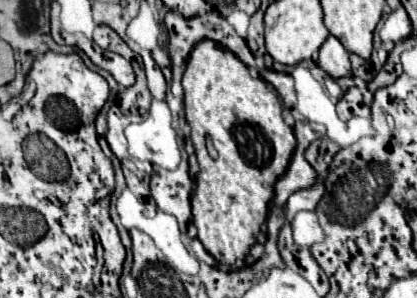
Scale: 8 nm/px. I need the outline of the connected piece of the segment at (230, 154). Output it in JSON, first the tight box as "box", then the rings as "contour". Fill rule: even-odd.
{"box":[183,40,297,266],"contour":[[[201,40],[193,48],[183,74],[183,90],[185,118],[191,126],[191,142],[199,160],[199,174],[195,178],[195,190],[191,196],[195,226],[205,250],[219,262],[233,266],[239,258],[245,258],[249,248],[257,242],[257,234],[267,218],[269,202],[273,198],[273,184],[285,172],[297,142],[293,130],[283,120],[277,92],[263,78],[253,78],[249,68],[231,50],[217,46],[217,42]],[[205,134],[211,134],[217,158],[209,156]]]}

